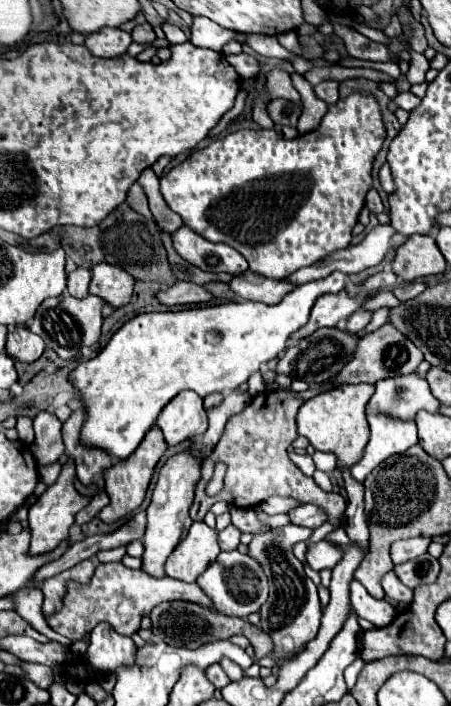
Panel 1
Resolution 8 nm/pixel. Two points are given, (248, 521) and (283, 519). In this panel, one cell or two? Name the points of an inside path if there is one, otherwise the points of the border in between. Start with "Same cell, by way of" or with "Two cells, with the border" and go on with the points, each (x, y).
Two cells, with the border (255, 509), (255, 512), (257, 513), (261, 521), (263, 521), (266, 525), (269, 525), (272, 528)

